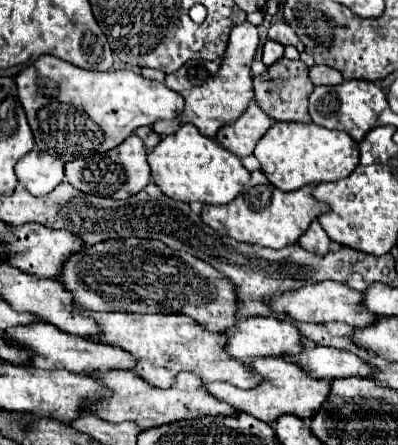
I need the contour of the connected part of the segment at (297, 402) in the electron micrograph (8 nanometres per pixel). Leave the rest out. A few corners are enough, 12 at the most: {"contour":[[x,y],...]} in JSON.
{"contour":[[284,357],[248,363],[258,387],[206,385],[220,401],[266,423],[310,419],[330,393]]}

